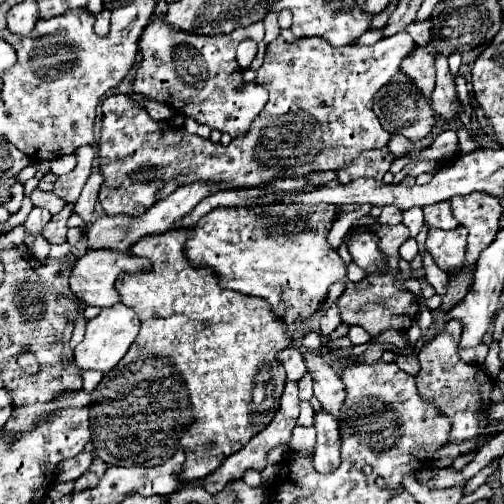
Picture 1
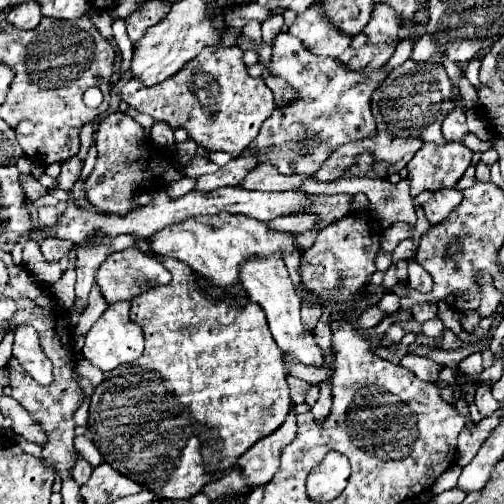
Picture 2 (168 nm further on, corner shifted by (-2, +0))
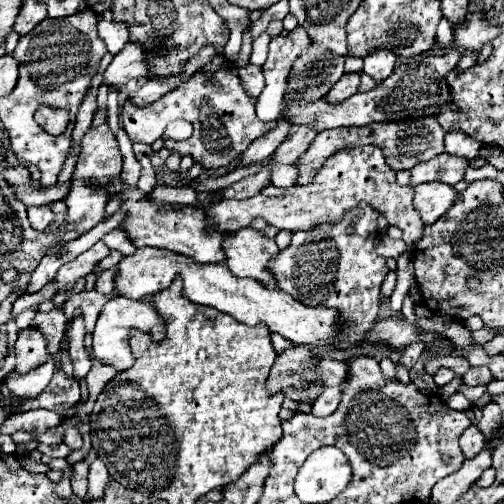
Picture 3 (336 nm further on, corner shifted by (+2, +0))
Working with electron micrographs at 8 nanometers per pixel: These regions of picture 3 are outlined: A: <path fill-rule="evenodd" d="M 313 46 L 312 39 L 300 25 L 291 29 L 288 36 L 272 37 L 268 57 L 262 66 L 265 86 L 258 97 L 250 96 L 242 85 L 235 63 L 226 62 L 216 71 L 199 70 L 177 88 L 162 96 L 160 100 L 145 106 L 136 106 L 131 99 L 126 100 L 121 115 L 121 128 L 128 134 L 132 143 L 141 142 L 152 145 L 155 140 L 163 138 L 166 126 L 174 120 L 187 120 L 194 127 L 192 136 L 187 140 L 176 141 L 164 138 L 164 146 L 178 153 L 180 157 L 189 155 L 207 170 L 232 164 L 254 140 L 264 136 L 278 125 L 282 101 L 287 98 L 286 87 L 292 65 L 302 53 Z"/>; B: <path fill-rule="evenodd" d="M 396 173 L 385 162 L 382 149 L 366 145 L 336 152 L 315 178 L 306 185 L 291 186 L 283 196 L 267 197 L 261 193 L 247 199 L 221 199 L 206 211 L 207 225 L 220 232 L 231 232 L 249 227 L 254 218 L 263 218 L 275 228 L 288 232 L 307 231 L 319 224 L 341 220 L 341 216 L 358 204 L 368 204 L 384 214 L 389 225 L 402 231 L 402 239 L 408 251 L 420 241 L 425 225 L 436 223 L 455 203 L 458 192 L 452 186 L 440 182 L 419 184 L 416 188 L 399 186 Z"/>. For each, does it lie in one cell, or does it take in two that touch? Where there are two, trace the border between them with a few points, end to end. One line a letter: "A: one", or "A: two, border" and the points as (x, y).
A: two, border (257, 97), (255, 104), (255, 114), (257, 117), (263, 122), (276, 121)
B: two, border (413, 188), (413, 207), (424, 225)

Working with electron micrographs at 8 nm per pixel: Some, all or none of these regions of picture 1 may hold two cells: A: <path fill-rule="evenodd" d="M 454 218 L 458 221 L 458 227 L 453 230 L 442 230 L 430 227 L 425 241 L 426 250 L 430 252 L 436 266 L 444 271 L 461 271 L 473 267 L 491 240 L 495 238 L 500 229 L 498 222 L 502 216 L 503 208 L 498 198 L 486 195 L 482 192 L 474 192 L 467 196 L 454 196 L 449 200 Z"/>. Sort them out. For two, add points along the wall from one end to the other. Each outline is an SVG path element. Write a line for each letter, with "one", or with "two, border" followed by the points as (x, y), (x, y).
A: two, border (458, 225), (461, 225), (467, 232), (464, 263), (460, 269)

